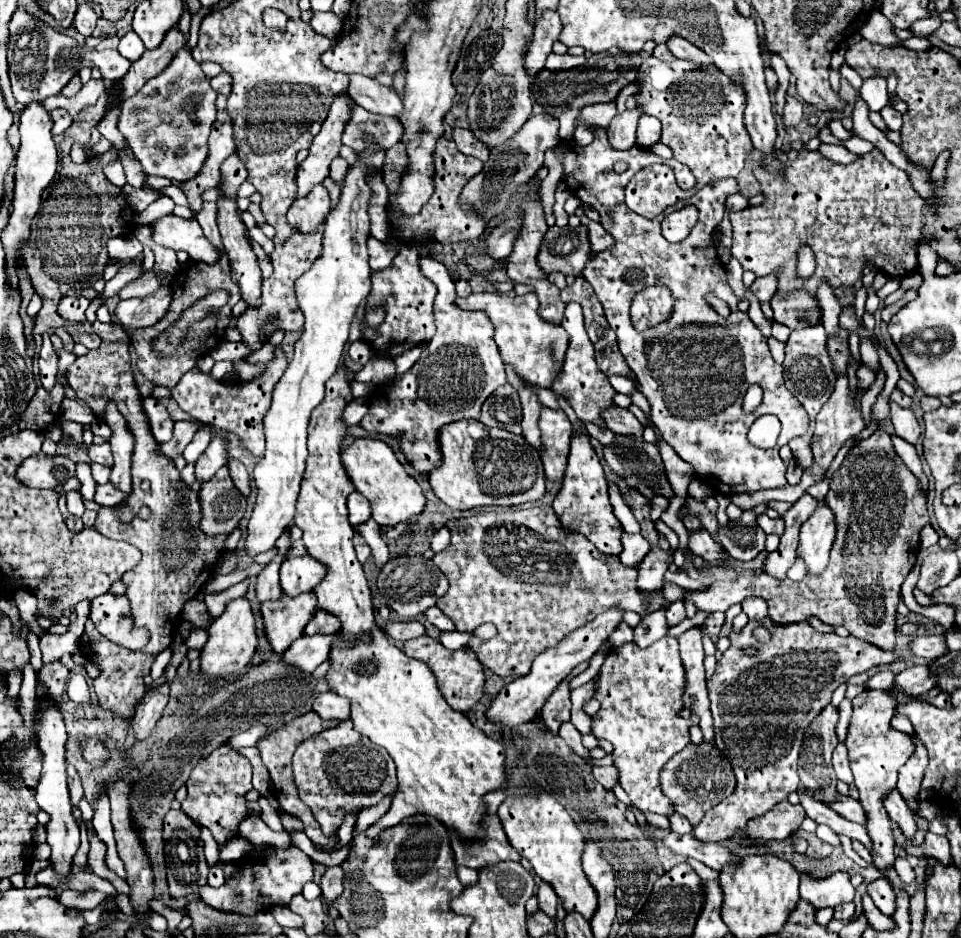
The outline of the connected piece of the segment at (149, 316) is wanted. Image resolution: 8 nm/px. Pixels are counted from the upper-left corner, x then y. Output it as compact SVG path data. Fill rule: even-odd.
M162 285L152 295L120 301L116 307L116 317L130 331L138 327L150 327L156 325L168 313L170 301L172 301L172 291L170 287Z

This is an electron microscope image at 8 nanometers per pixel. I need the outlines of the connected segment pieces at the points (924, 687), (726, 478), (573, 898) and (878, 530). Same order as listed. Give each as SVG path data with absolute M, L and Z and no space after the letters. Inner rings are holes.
M914 665L896 675L896 691L906 695L926 695L936 687L928 665Z
M588 125L588 129L594 133L594 141L586 147L576 145L574 141L564 141L562 143L562 181L570 187L570 191L582 199L584 203L592 205L598 213L600 213L600 225L606 229L606 233L610 233L614 237L614 245L608 247L606 251L598 253L592 261L588 261L588 265L584 267L582 277L592 285L598 301L604 307L604 315L608 325L616 331L618 335L618 347L626 359L626 363L630 365L630 369L636 373L636 379L640 383L640 393L648 399L650 403L650 419L652 423L662 431L664 441L686 461L694 467L694 471L698 473L700 481L704 481L706 485L710 485L714 491L720 491L724 495L734 495L734 493L752 493L752 491L760 491L760 489L776 489L786 485L786 465L780 459L778 451L782 445L786 445L792 437L804 435L808 429L808 415L804 411L804 407L800 405L800 401L784 387L784 377L782 377L782 367L774 363L766 337L760 333L760 329L748 319L746 313L738 311L738 299L734 295L734 291L728 285L726 279L726 271L718 259L716 253L716 241L714 241L714 233L724 217L724 201L728 199L728 195L738 193L738 181L736 179L716 179L712 183L708 183L706 187L702 187L696 195L692 195L690 199L679 201L676 205L666 209L656 219L644 219L640 215L636 215L634 211L630 211L624 203L624 187L632 179L634 173L638 173L644 163L654 163L656 155L640 149L640 147L632 147L628 151L616 151L608 145L608 137L606 137L606 129L598 127L598 125ZM616 161L625 161L628 169L624 173L614 173L612 165ZM686 205L694 205L698 209L698 223L692 229L692 233L682 241L682 243L668 243L662 233L660 233L660 223L664 216L684 207ZM626 273L640 273L638 279L628 281ZM640 283L656 283L656 285L666 285L672 293L674 299L674 309L668 321L662 323L662 329L658 329L658 333L664 335L656 335L656 327L646 331L646 333L638 333L630 321L626 321L626 303L632 301L632 297L640 291ZM706 293L716 293L720 299L724 299L730 307L730 317L720 317L706 301L704 295ZM758 383L764 391L764 401L760 403L758 409L754 409L752 413L746 413L742 409L742 399L744 399L744 391ZM766 413L778 413L778 419L782 423L782 433L780 433L780 443L772 449L760 449L754 447L748 441L748 429L750 425L756 421L756 417L766 415Z
M542 789L536 791L536 797L508 797L500 805L498 817L508 835L508 843L530 861L534 873L542 881L552 885L556 895L562 899L566 913L580 913L588 921L588 917L596 911L596 889L592 889L592 883L582 871L584 837L568 811L550 793Z
M878 429L870 439L856 443L840 469L830 479L830 491L826 495L828 507L832 507L836 515L836 543L830 551L830 565L824 569L822 575L806 577L800 583L790 579L778 581L766 573L760 577L740 577L738 581L720 581L712 585L708 591L694 591L686 593L686 599L694 601L694 605L704 613L728 611L730 605L740 603L742 599L754 595L762 597L768 603L768 617L772 623L790 625L808 619L810 615L818 617L822 623L830 623L834 627L846 627L854 637L864 639L880 649L894 649L894 633L896 633L896 607L900 599L900 585L912 571L916 563L916 555L920 549L920 529L928 525L928 509L926 497L918 487L918 479L908 471L908 467L900 461L892 447L892 435L886 429ZM828 571L836 571L836 577L830 577Z

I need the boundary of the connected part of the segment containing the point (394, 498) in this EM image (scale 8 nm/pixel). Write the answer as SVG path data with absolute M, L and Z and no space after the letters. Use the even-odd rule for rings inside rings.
M354 439L342 451L342 463L356 487L372 505L374 521L378 525L398 525L400 521L410 521L410 517L420 517L426 507L426 497L416 479L408 477L394 451L384 441L374 439Z

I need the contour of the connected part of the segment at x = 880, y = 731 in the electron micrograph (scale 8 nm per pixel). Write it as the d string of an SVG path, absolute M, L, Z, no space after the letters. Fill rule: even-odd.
M864 689L852 703L854 703L854 713L852 713L850 729L846 737L850 769L854 773L854 785L858 787L858 793L860 793L860 803L868 815L866 829L874 843L874 849L872 849L874 865L878 869L884 869L884 867L892 867L896 857L894 857L892 821L882 805L882 799L886 797L886 793L890 793L896 787L898 769L912 755L912 737L896 731L890 725L890 719L894 717L898 703L892 701L888 693L876 691L876 689Z

